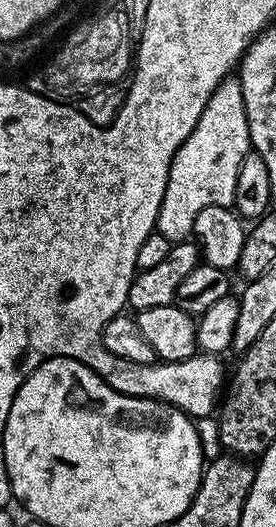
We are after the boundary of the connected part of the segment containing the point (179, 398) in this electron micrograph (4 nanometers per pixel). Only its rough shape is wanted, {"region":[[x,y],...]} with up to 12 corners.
{"region":[[215,355],[177,363],[114,357],[117,396],[161,399],[201,421],[226,387]]}

